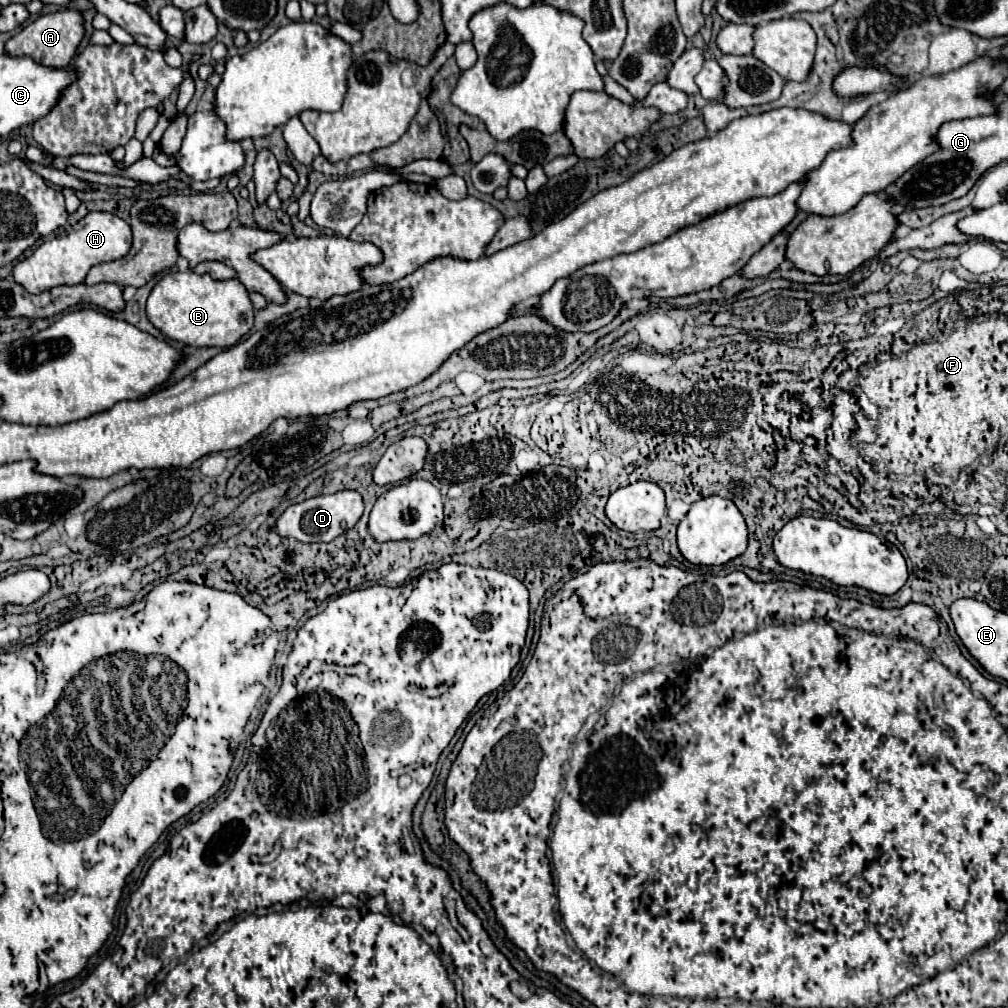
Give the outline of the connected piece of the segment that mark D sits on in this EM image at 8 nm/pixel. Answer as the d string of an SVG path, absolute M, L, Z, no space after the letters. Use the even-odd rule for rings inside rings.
M353 490L335 492L329 496L315 496L303 500L301 504L289 506L277 520L277 532L285 538L295 538L299 542L331 542L339 534L347 532L363 516L363 500Z

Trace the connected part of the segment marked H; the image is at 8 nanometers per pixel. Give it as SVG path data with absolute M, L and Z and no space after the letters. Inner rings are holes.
M91 212L75 225L69 225L64 235L43 242L29 258L19 260L13 266L13 278L31 294L41 294L61 284L81 284L93 266L123 258L129 248L131 228L125 220L109 212Z

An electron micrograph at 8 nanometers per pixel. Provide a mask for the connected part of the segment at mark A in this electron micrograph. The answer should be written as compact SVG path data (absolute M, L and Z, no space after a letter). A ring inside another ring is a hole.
M59 10L53 14L45 14L39 16L33 24L25 26L19 34L15 34L7 44L5 44L5 52L11 56L33 56L37 58L37 62L45 64L45 66L67 66L71 64L77 46L81 44L85 36L85 26L83 26L83 14L79 10Z

